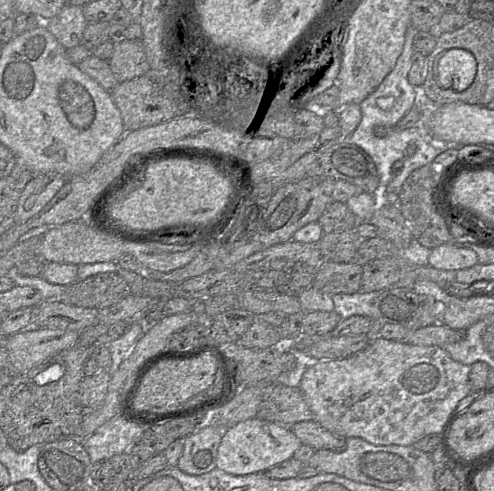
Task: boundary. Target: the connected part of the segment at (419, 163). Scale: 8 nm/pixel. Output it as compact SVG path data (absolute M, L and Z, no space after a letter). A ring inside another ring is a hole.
M409 25L406 31L404 47L401 55L397 59L395 67L379 86L359 104L361 120L356 129L348 137L348 142L360 147L371 158L376 167L379 175L379 186L372 195L381 201L380 204L395 204L395 194L397 191L400 193L400 187L409 175L418 168L430 166L432 161L442 153L440 149L437 148L436 140L429 137L426 124L423 124L421 127L412 127L406 130L397 129L398 121L411 110L418 99L418 89L413 87L408 80L410 60L413 55L413 39L417 33L419 32L413 26ZM397 160L403 160L403 167L398 175L392 177L392 165Z

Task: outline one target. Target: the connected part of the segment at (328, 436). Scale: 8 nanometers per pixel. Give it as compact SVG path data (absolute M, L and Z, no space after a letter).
M314 420L296 423L291 429L301 444L314 450L339 451L345 447L345 438L331 433Z

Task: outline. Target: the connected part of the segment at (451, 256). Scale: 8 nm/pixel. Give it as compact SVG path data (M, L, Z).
M440 245L430 251L428 265L438 270L461 270L478 264L478 258L470 249L453 245Z

